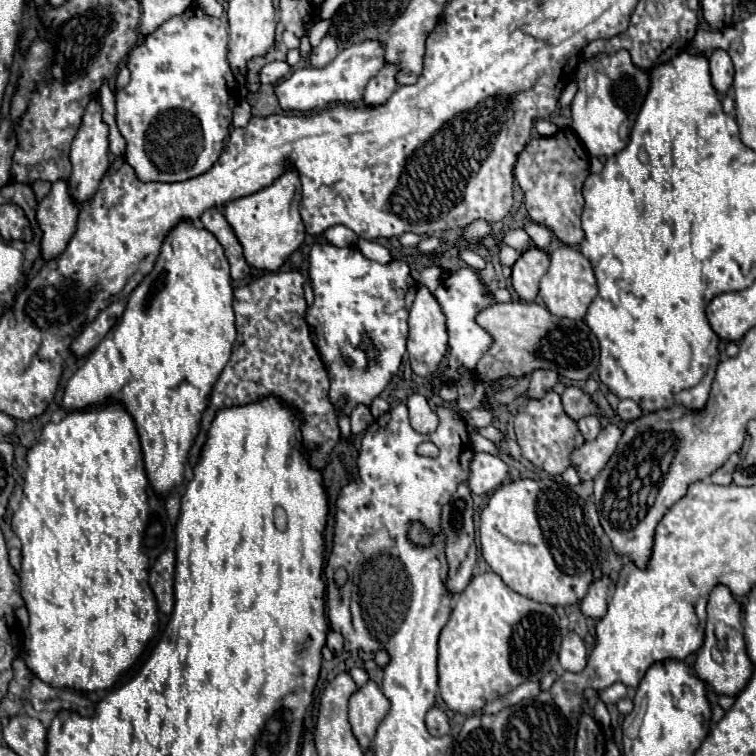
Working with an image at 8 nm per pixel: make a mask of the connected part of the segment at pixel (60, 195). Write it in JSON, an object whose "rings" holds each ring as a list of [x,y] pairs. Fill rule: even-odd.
{"rings":[[[67,180],[53,182],[51,192],[39,202],[37,220],[43,230],[41,252],[45,260],[53,260],[65,250],[73,230],[77,228],[79,206],[69,194]]]}

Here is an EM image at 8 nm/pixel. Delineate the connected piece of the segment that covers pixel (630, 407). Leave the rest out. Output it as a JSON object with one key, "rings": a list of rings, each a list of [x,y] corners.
{"rings":[[[621,400],[617,406],[617,414],[621,416],[621,420],[631,422],[631,420],[637,420],[641,416],[641,408],[633,400]]]}

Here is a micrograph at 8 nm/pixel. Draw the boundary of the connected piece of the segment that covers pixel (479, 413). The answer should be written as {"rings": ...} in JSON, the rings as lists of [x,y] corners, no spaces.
{"rings":[[[471,410],[467,422],[473,428],[485,428],[485,426],[491,424],[491,420],[493,420],[493,416],[491,416],[489,410]]]}

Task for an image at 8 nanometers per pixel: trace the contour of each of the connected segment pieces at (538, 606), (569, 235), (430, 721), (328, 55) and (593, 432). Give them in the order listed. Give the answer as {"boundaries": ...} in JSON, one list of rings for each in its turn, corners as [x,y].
{"boundaries":[[[[485,572],[475,576],[469,586],[461,592],[451,618],[441,630],[439,636],[439,692],[449,710],[471,716],[481,710],[487,702],[509,694],[523,682],[541,680],[557,664],[557,654],[561,646],[561,628],[559,616],[553,606],[529,600],[513,592],[495,572]]],[[[561,128],[549,138],[531,138],[515,164],[515,178],[525,192],[525,206],[533,222],[547,226],[565,244],[583,240],[581,186],[589,174],[589,156],[571,128]]],[[[431,708],[429,716],[427,716],[427,730],[433,736],[445,736],[445,734],[449,734],[449,720],[447,720],[445,712],[441,712],[439,708]]],[[[325,36],[325,38],[319,42],[319,46],[311,50],[309,62],[311,62],[311,66],[315,66],[315,68],[327,66],[327,64],[337,56],[337,52],[339,52],[339,50],[337,50],[337,42],[335,42],[335,38]]],[[[585,416],[585,418],[581,418],[577,422],[577,426],[579,426],[579,430],[581,430],[581,434],[583,434],[585,440],[597,438],[597,434],[601,430],[601,424],[599,424],[599,418],[597,416]]]]}

